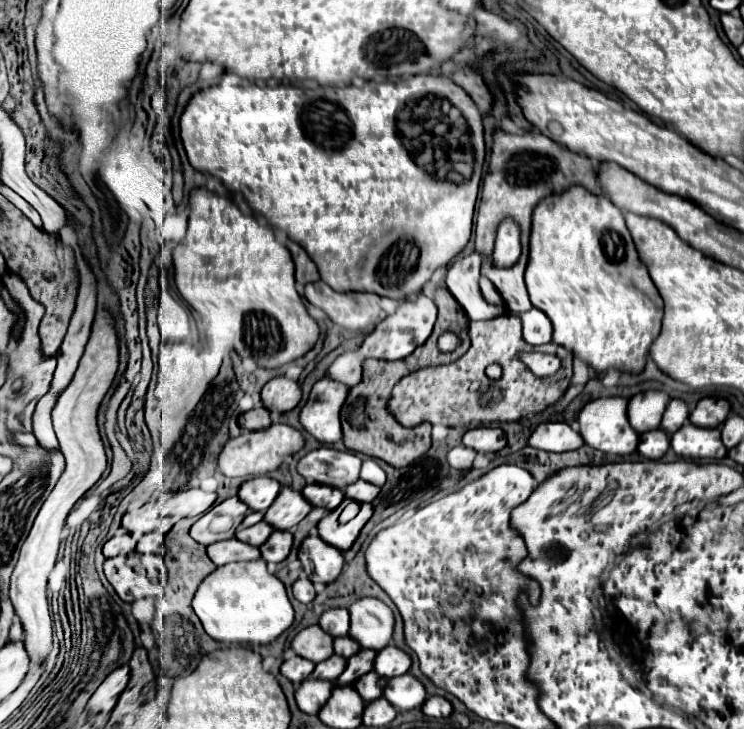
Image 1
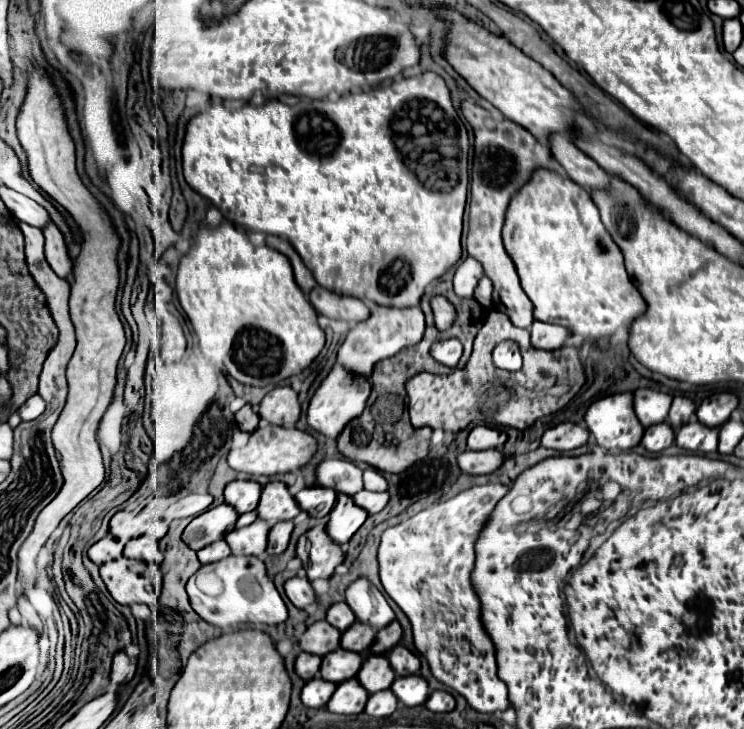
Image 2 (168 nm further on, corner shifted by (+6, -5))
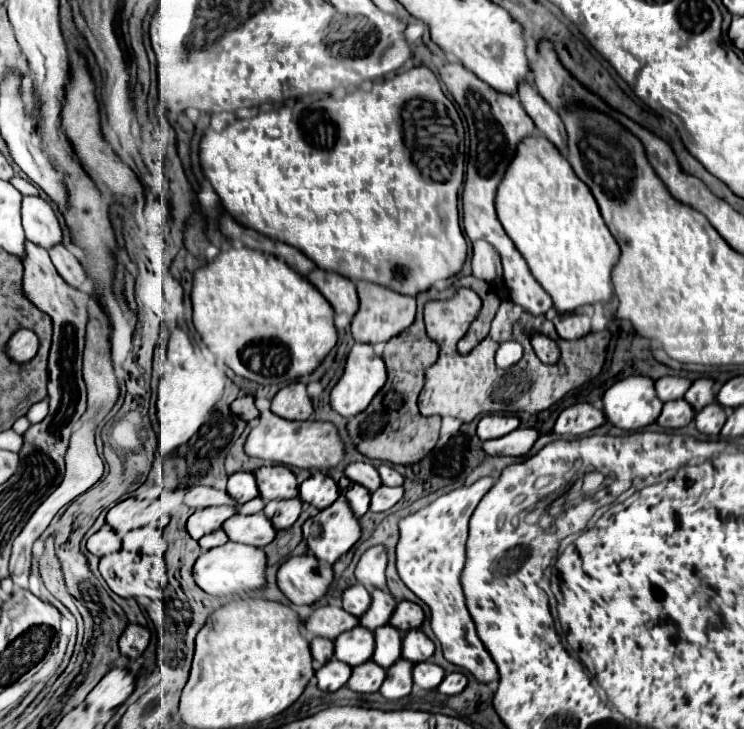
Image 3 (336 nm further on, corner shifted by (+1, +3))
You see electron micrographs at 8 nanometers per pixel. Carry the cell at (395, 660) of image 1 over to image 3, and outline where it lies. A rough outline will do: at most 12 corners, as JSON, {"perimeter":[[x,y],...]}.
{"perimeter":[[420,630],[402,638],[402,658],[418,664],[434,654],[434,644]]}

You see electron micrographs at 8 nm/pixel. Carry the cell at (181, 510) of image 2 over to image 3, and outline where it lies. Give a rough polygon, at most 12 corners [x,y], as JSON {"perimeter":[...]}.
{"perimeter":[[194,486],[184,504],[196,510],[234,504],[224,490]]}

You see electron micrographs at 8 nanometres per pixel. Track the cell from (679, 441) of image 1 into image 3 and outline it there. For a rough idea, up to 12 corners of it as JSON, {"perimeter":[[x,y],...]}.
{"perimeter":[[716,402],[694,416],[696,430],[718,436],[726,412]]}

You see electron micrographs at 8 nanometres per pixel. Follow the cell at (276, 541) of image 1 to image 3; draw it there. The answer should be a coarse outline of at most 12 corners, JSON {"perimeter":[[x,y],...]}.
{"perimeter":[[276,500],[264,514],[276,530],[292,528],[298,520],[300,500]]}

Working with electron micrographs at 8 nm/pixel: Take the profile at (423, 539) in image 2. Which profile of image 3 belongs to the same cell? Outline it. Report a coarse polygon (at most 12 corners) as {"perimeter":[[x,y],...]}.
{"perimeter":[[486,476],[400,520],[396,570],[444,658],[500,680],[460,574]]}

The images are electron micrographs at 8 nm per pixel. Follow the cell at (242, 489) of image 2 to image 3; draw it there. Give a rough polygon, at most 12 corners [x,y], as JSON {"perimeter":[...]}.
{"perimeter":[[234,472],[228,494],[246,504],[256,498],[258,484],[252,472]]}

